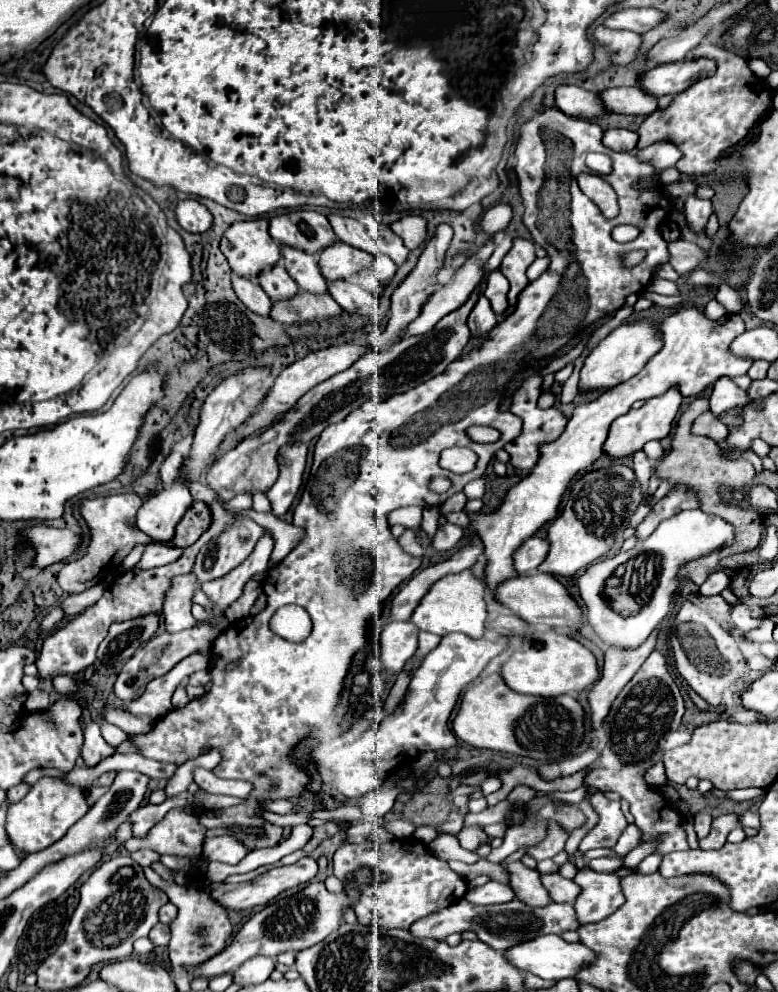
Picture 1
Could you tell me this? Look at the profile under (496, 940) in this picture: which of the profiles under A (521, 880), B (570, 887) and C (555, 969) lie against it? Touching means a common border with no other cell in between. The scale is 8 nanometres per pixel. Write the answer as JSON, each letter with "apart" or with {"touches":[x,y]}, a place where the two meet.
{"A":{"touches":[532,905]},"B":{"touches":[562,902]},"C":{"touches":[531,939]}}

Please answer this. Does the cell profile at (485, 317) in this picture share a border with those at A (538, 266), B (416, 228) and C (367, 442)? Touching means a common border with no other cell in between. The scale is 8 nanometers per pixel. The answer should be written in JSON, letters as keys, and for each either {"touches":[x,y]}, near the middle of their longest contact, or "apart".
{"A":"apart","B":"apart","C":{"touches":[491,330]}}

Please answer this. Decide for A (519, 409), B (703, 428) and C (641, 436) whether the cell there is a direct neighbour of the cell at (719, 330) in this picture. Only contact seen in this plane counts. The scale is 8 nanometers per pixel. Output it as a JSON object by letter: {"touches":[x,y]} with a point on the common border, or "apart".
{"A":{"touches":[547,441]},"B":"apart","C":{"touches":[610,426]}}

